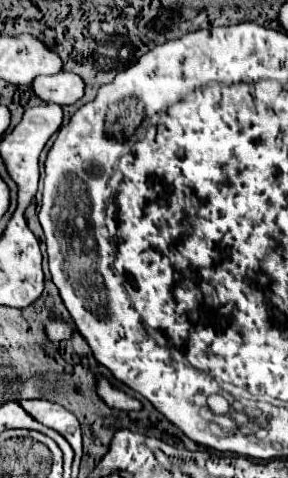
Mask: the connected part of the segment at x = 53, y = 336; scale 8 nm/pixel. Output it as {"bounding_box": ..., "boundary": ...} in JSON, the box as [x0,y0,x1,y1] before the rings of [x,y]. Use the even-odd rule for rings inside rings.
{"bounding_box":[46,320,70,342],"boundary":[[[50,320],[50,322],[46,324],[46,334],[48,334],[50,340],[60,342],[60,340],[70,338],[70,328],[68,328],[62,320]]]}

